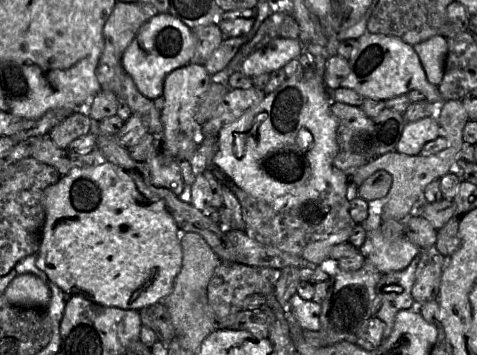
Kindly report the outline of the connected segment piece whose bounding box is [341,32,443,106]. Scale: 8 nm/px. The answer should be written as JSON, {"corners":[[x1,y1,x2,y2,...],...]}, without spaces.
{"corners":[[369,32,357,40,357,48,348,60,349,73,341,82,341,87,352,89,364,98,384,101,418,90,432,105,439,106,443,102,438,86,428,81,412,45,395,36]]}

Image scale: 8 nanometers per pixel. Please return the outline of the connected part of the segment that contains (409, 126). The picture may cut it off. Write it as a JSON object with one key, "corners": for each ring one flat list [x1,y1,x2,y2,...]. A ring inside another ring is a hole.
{"corners":[[435,116,406,122,396,145,396,151,407,155,418,155,424,144,439,136,439,126]]}

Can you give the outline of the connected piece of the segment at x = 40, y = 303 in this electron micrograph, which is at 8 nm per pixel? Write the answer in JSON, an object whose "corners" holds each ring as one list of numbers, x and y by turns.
{"corners":[[25,273,10,282,4,296,16,306,46,308,51,298,51,291,39,277]]}

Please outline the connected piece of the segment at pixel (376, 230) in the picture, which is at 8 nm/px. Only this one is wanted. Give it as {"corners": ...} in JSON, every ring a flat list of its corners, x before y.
{"corners":[[368,201,368,217,362,224,370,240,368,259,381,274,404,270,421,248,406,237,387,240,381,231,382,202]]}

